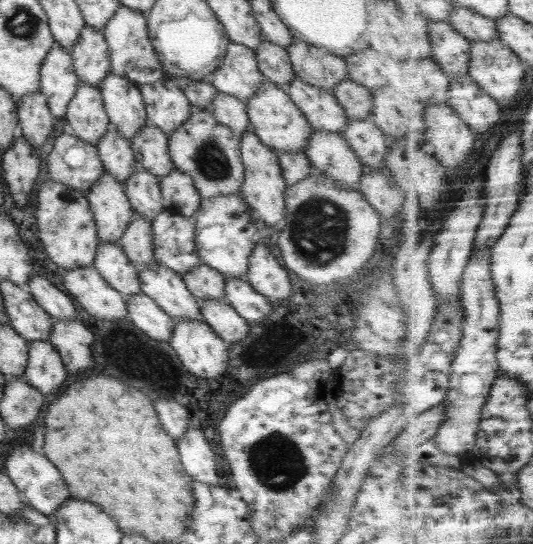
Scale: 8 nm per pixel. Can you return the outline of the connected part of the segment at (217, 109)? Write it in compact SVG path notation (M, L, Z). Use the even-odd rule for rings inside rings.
M219 91L210 109L217 122L229 127L240 137L251 128L248 121L248 105L244 100Z

